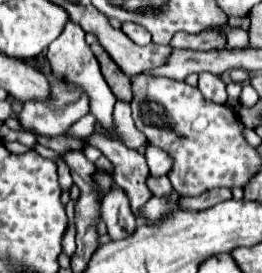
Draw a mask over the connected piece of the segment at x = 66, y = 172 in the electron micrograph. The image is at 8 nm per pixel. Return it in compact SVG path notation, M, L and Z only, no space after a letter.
M56 156L54 162L56 162L56 166L58 166L58 180L60 180L62 190L70 190L70 186L74 184L74 182L72 182L72 176L70 176L70 168L66 166L66 162L64 162L62 156Z

